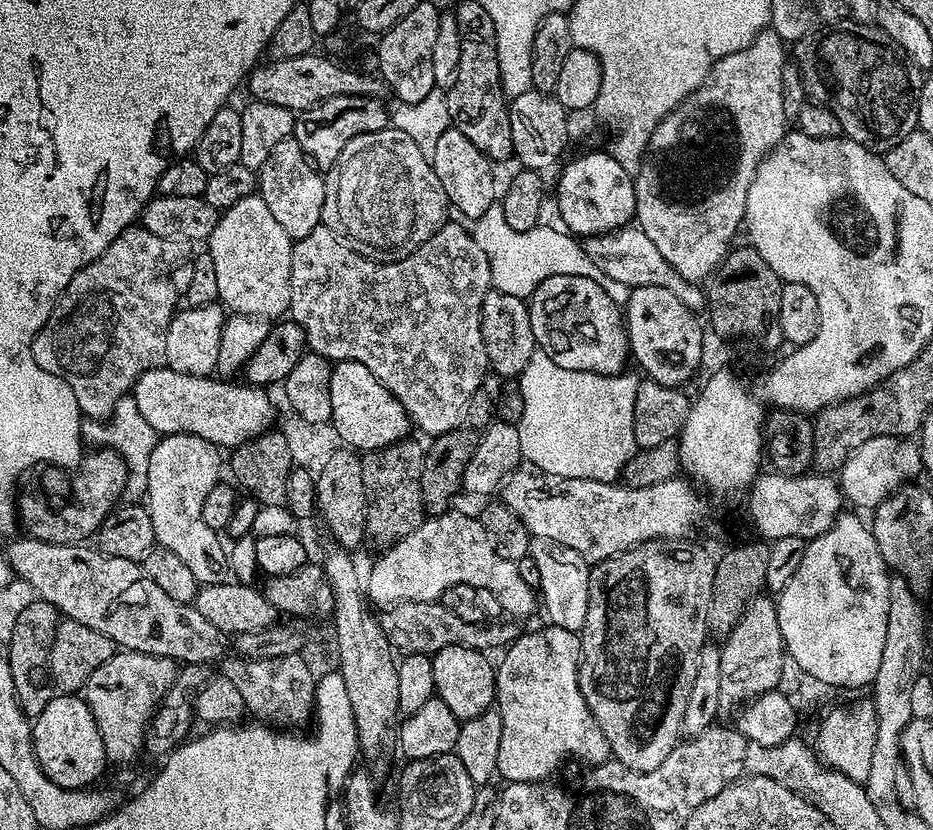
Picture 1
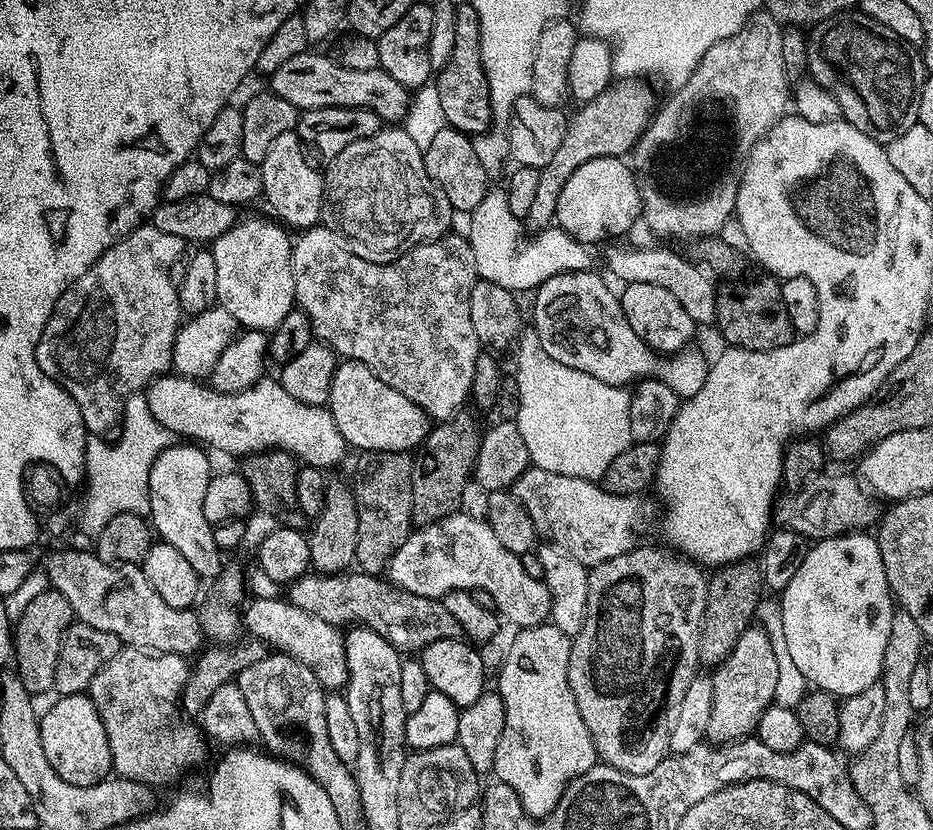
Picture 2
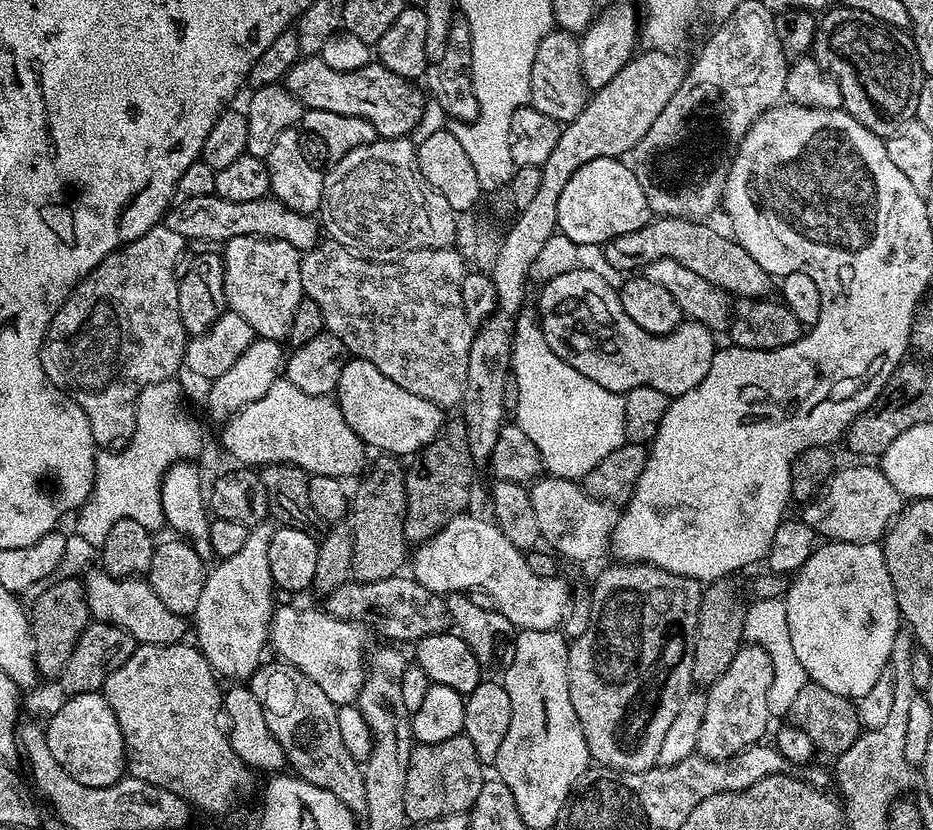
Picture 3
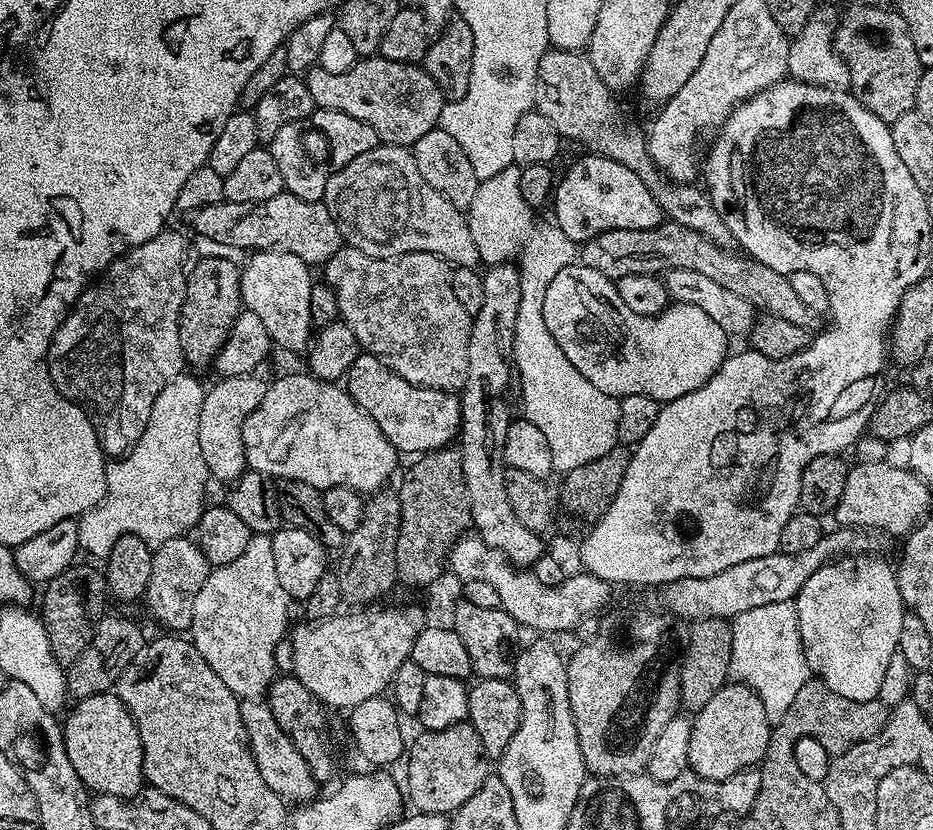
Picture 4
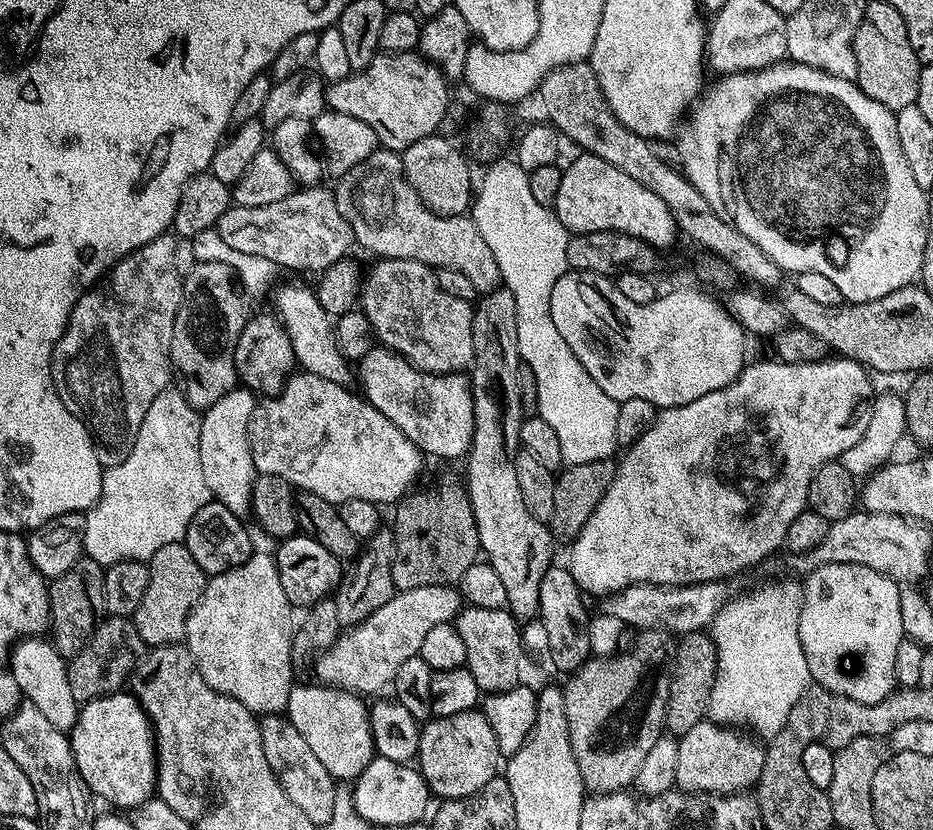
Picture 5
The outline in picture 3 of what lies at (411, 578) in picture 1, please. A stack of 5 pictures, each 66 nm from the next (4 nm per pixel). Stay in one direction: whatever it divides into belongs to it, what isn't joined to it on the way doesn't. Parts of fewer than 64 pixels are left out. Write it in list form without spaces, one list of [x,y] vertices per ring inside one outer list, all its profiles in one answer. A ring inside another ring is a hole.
[[[465,514],[455,516],[449,524],[442,526],[438,534],[434,534],[415,549],[416,557],[412,560],[410,575],[426,590],[447,594],[449,592],[469,593],[473,588],[486,590],[490,598],[494,598],[494,608],[512,624],[516,630],[556,630],[563,625],[564,616],[570,607],[568,586],[560,580],[559,575],[550,578],[538,578],[534,570],[530,570],[527,555],[510,542],[497,528],[491,519],[479,520],[476,516]]]

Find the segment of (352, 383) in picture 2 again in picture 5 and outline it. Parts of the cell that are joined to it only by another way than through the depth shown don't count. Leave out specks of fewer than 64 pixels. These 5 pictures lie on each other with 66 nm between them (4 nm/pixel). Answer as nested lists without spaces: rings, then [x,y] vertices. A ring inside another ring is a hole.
[[[374,346],[358,361],[358,384],[359,380],[359,391],[364,399],[374,406],[374,410],[390,418],[390,422],[394,422],[394,426],[398,426],[398,430],[402,430],[405,438],[414,442],[421,453],[458,461],[467,453],[474,432],[474,408],[467,375],[460,372],[423,372],[392,349]]]

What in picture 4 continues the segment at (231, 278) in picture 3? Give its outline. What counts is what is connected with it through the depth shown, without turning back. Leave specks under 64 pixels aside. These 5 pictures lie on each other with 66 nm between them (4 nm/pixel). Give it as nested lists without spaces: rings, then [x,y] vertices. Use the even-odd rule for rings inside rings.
[[[256,250],[249,256],[252,257],[240,268],[240,298],[243,307],[258,314],[258,322],[262,322],[266,334],[277,349],[303,353],[314,336],[310,310],[313,269],[302,258],[289,252]]]

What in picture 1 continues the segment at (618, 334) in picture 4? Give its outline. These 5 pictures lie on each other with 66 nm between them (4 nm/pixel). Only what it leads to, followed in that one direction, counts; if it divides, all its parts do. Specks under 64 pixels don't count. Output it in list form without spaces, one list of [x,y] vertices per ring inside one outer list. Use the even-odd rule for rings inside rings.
[[[550,277],[533,290],[527,301],[537,349],[560,369],[597,372],[603,376],[625,371],[624,363],[630,360],[628,330],[618,304],[616,308],[603,286],[601,281],[588,277]]]

